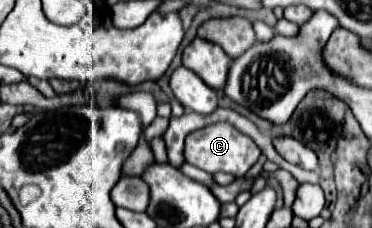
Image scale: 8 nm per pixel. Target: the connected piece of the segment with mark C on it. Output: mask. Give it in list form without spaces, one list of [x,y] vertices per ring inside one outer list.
[[[219,122],[219,124],[205,126],[201,130],[195,130],[185,140],[185,160],[209,174],[227,172],[227,174],[233,174],[235,178],[241,178],[259,160],[259,156],[261,156],[261,150],[257,148],[257,144],[227,122]]]

